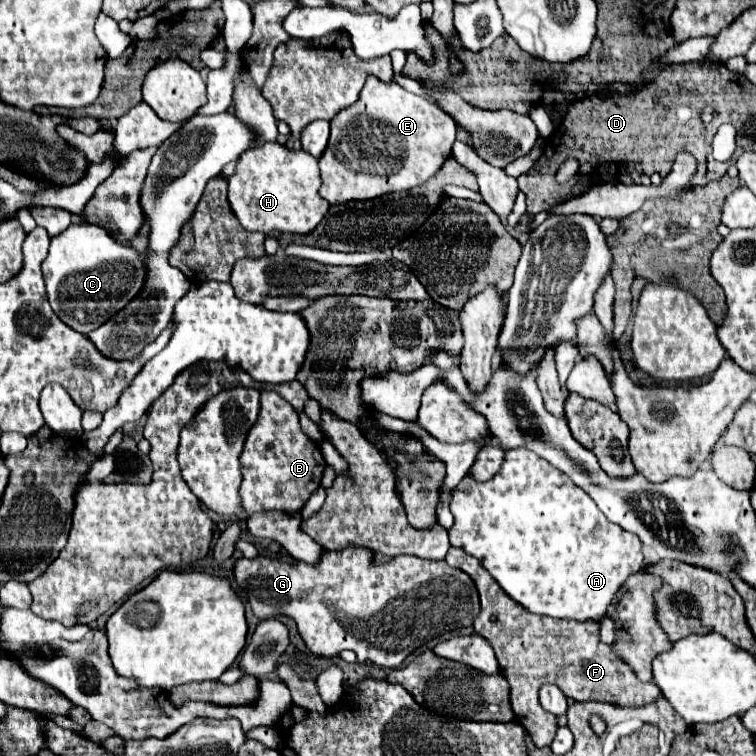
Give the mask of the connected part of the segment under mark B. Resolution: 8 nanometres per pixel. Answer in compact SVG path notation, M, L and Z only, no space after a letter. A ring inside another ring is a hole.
M261 391L261 415L257 417L257 423L249 429L249 435L245 437L245 447L241 451L241 507L247 513L247 517L255 513L287 513L295 515L303 509L303 505L309 501L309 497L319 489L321 477L327 463L317 447L315 441L311 441L299 427L299 415L297 411L275 391Z

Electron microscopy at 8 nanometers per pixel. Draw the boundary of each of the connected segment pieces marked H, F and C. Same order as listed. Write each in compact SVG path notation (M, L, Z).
M265 143L241 155L237 171L229 179L229 203L247 231L299 233L313 231L329 211L329 203L319 197L317 159L307 151L289 151L281 143Z
M451 547L445 561L451 567L465 571L477 585L481 611L473 623L475 633L485 637L493 645L499 659L499 669L509 681L513 713L517 719L523 721L521 727L529 731L537 747L547 747L557 731L557 717L553 713L547 713L539 703L537 693L545 683L557 685L573 701L603 701L621 707L645 707L659 699L657 685L639 681L633 669L599 639L597 621L579 623L569 619L549 619L533 615L521 609L481 567L481 563L477 563L477 559L473 559L465 551Z
M75 223L53 237L41 269L53 311L71 329L81 331L97 329L109 321L141 291L145 281L141 255L131 247L117 245L103 227L87 223Z

